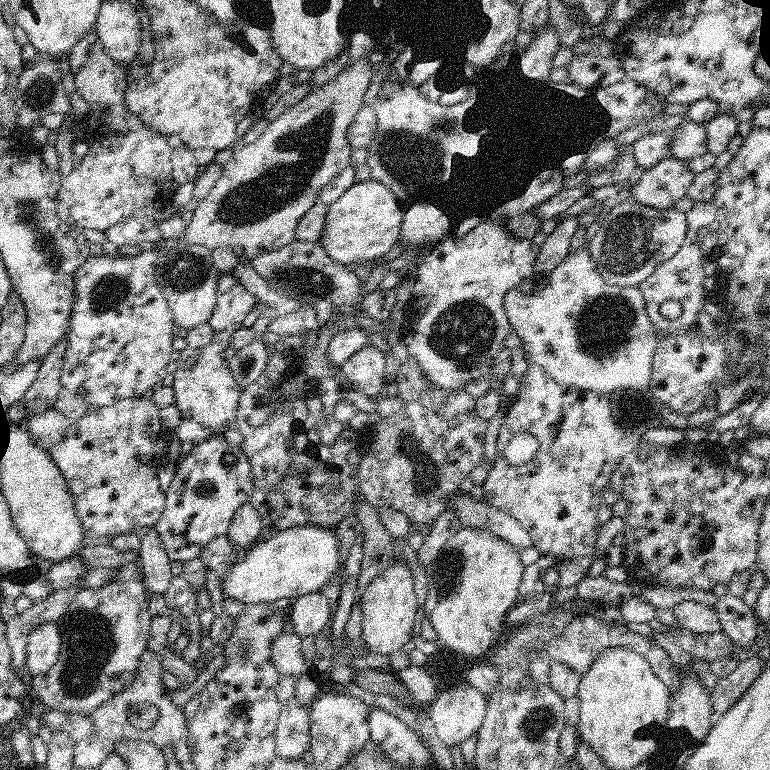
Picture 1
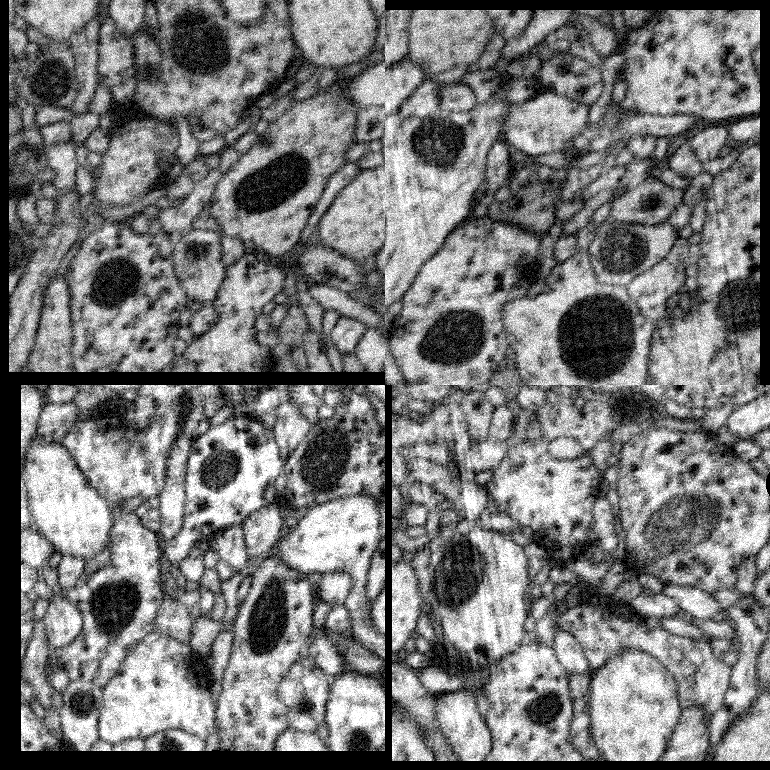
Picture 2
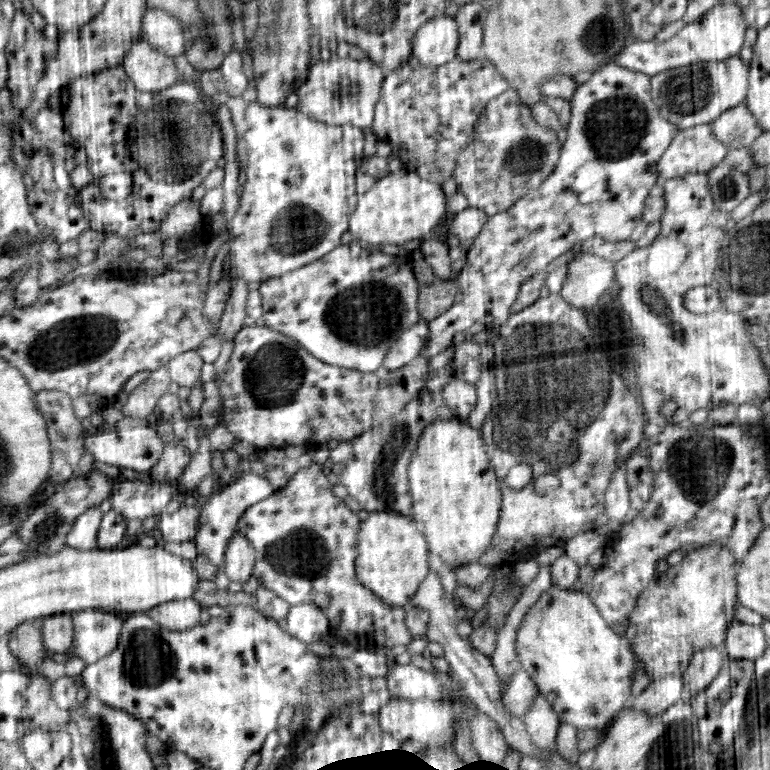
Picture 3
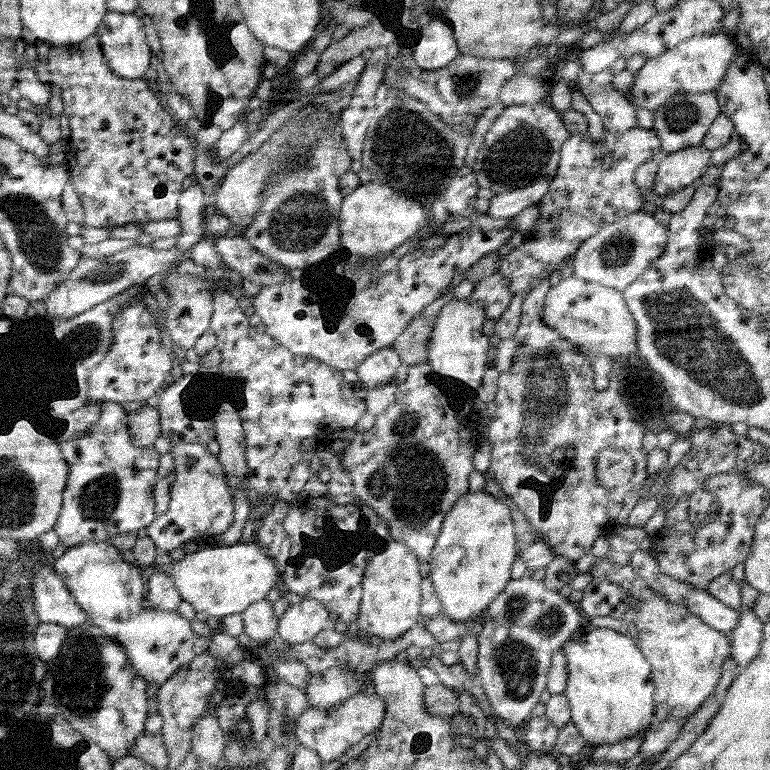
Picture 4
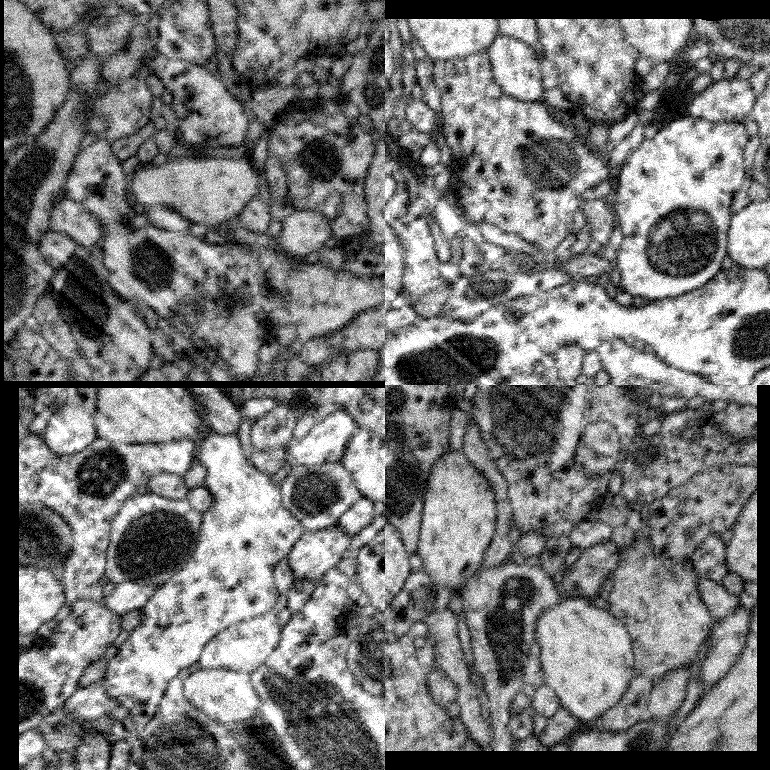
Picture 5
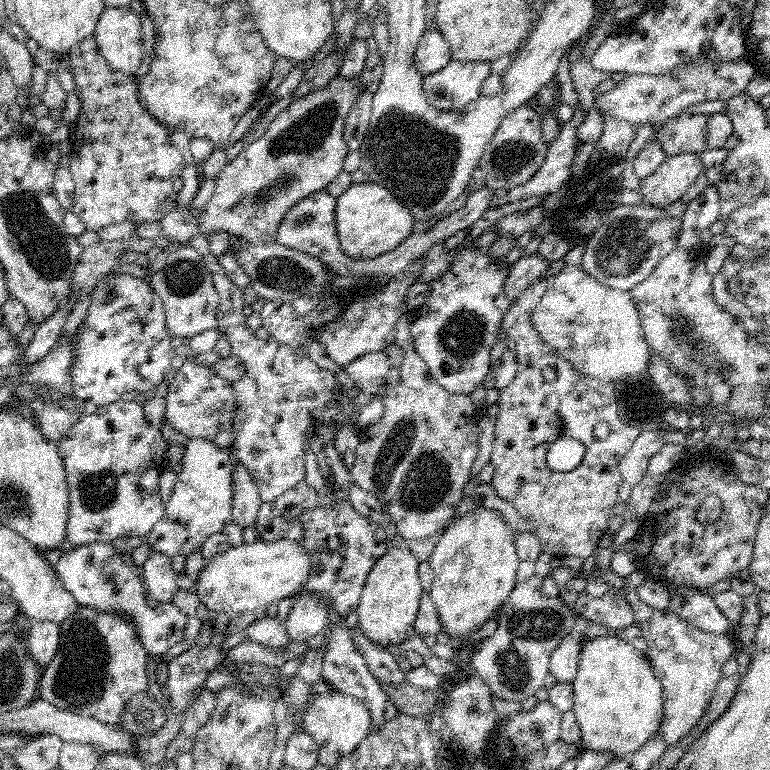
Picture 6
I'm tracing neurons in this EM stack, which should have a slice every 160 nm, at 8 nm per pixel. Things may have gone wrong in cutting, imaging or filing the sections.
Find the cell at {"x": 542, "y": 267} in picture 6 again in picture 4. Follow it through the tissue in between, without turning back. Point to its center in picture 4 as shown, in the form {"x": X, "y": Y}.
{"x": 494, "y": 293}

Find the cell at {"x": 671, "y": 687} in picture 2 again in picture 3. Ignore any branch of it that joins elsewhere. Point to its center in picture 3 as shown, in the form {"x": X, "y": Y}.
{"x": 586, "y": 671}

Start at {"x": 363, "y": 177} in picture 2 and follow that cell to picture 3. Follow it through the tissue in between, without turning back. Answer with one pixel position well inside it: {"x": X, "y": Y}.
{"x": 403, "y": 207}

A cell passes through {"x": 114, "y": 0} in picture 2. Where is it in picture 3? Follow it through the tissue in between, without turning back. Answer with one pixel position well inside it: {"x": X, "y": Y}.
{"x": 150, "y": 70}

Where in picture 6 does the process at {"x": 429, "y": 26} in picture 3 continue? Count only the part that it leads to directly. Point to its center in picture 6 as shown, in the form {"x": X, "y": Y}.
{"x": 433, "y": 54}

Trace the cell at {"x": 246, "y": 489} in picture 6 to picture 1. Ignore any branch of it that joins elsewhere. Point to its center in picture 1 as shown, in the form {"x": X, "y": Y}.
{"x": 246, "y": 527}

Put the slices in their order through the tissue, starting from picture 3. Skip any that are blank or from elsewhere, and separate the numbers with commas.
3, 5, 4, 6, 1, 2

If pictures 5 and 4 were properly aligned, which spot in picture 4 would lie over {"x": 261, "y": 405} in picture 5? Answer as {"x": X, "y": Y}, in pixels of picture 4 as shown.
{"x": 628, "y": 18}

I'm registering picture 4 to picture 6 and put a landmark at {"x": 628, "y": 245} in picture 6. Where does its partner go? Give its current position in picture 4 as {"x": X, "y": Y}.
{"x": 628, "y": 245}

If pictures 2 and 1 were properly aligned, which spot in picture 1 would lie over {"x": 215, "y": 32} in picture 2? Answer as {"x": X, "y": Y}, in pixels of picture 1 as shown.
{"x": 206, "y": 45}

